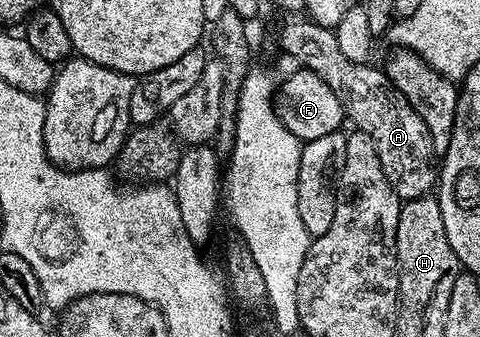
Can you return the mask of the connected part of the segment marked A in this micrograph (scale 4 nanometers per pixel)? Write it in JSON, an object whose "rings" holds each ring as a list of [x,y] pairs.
{"rings":[[[313,21],[305,22],[290,23],[279,33],[281,54],[294,55],[299,68],[316,73],[316,77],[336,93],[345,118],[349,122],[351,119],[357,130],[372,137],[384,177],[388,177],[399,199],[418,199],[421,195],[431,194],[440,178],[440,167],[434,154],[434,139],[420,113],[416,113],[404,93],[392,85],[381,66],[372,67],[369,62],[357,64],[348,60],[331,28]]]}

